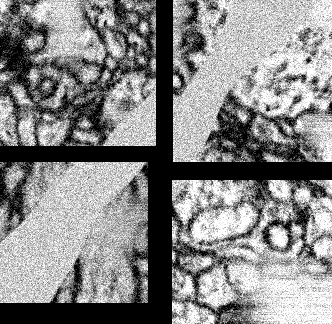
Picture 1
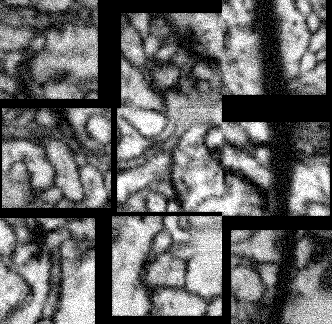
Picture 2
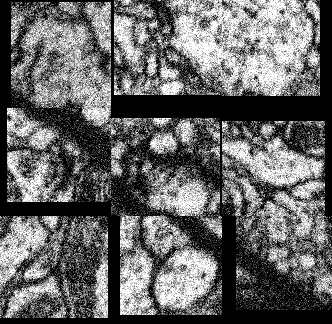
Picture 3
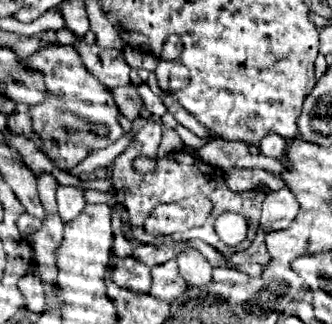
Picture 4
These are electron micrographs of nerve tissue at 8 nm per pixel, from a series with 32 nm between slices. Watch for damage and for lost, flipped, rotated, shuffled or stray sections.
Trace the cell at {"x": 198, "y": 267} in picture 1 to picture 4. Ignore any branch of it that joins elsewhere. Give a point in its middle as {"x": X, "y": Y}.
{"x": 151, "y": 256}

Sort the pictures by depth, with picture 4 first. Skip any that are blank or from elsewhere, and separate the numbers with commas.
4, 1, 2, 3

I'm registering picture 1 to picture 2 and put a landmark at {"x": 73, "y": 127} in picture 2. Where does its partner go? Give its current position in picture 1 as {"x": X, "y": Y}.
{"x": 24, "y": 86}

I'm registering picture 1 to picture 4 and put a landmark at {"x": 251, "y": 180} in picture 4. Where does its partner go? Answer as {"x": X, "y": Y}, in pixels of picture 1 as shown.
{"x": 291, "y": 184}

